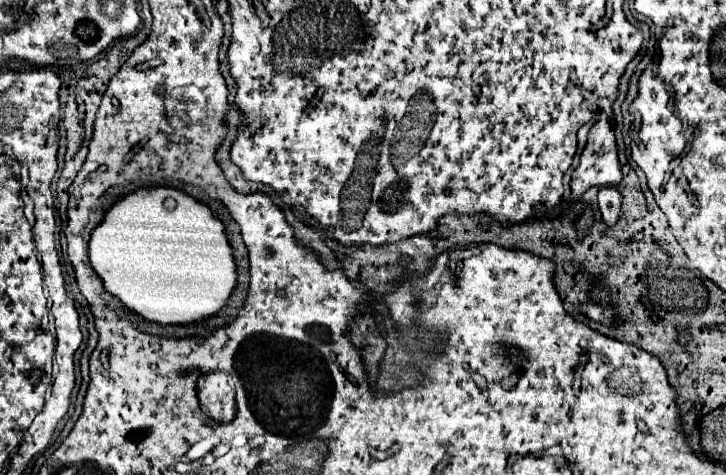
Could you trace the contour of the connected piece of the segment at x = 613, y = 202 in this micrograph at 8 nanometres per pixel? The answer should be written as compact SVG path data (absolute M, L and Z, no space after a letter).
M601 188L599 190L599 210L601 210L605 224L613 226L621 210L621 194L615 188Z

